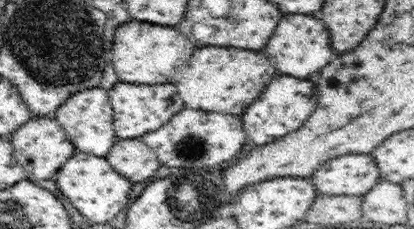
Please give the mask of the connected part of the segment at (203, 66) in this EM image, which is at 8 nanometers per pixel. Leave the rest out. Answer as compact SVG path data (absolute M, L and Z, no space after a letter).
M206 46L194 50L188 66L176 76L176 90L188 108L230 112L240 116L270 84L266 54L256 54L254 50L242 48L220 48Z

